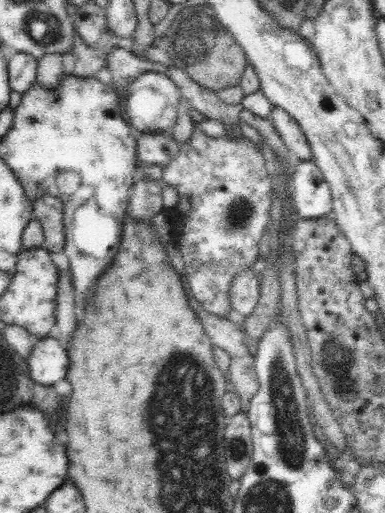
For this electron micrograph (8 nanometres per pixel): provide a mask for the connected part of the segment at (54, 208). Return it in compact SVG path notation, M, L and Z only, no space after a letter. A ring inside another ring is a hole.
M43 194L32 203L33 216L42 226L44 239L42 247L50 252L61 252L64 249L64 204L59 198Z

